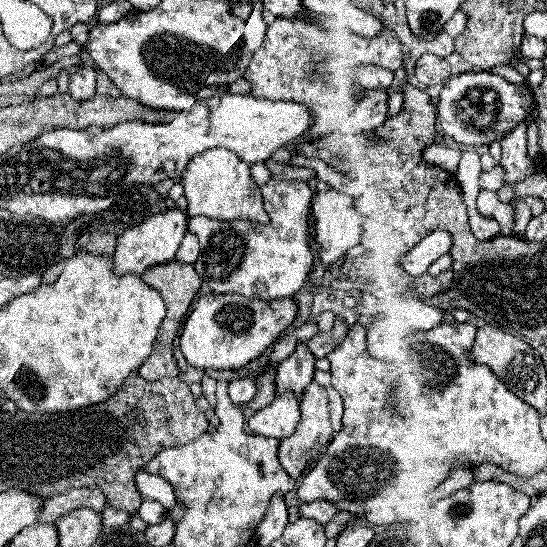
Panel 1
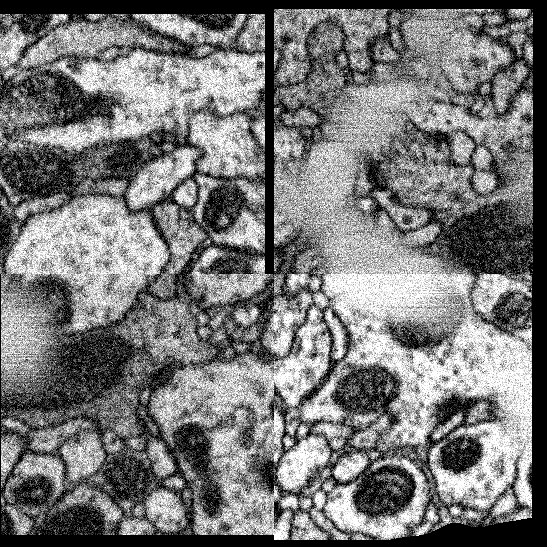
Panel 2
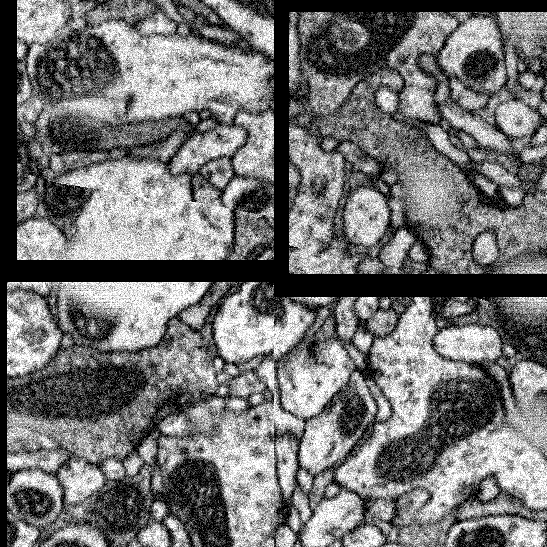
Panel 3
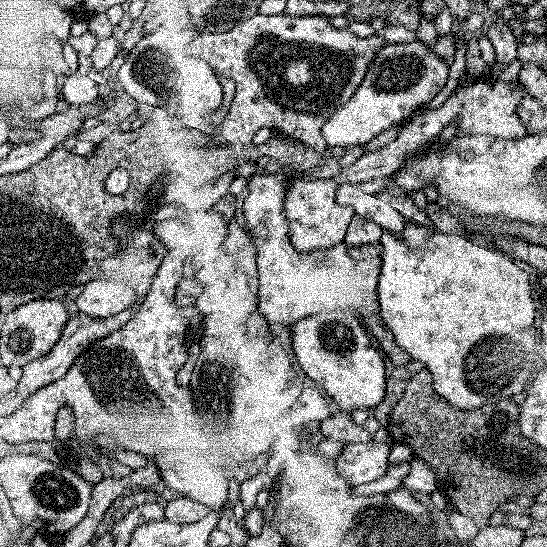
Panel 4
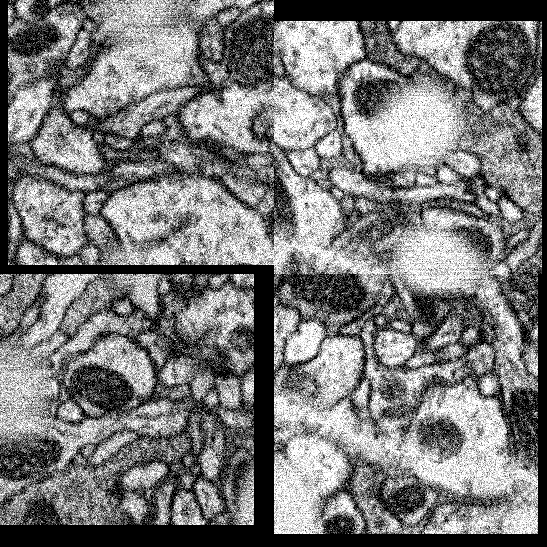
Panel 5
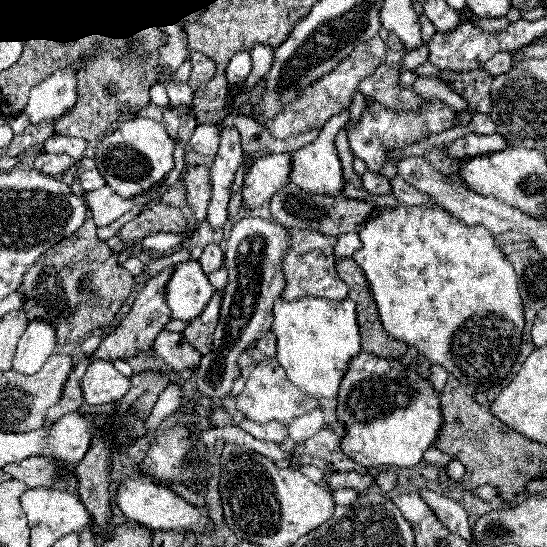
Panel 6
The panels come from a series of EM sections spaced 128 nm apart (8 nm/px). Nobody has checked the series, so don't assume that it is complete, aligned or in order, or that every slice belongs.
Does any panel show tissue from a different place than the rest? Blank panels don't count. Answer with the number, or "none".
none

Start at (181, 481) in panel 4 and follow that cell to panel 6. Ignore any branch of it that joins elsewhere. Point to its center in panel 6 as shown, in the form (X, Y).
(159, 509)

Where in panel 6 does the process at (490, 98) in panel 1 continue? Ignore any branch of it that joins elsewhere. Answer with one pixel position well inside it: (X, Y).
(91, 180)

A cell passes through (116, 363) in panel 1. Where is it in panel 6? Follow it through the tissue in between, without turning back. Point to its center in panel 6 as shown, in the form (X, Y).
(442, 287)

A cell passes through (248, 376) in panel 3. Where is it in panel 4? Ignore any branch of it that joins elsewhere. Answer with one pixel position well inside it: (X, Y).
(340, 428)

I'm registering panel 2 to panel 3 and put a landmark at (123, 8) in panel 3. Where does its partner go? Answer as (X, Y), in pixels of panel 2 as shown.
(69, 38)

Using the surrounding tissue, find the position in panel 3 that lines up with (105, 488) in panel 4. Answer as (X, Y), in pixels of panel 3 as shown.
(441, 530)

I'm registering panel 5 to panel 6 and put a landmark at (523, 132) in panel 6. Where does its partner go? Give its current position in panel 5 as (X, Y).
(256, 72)

